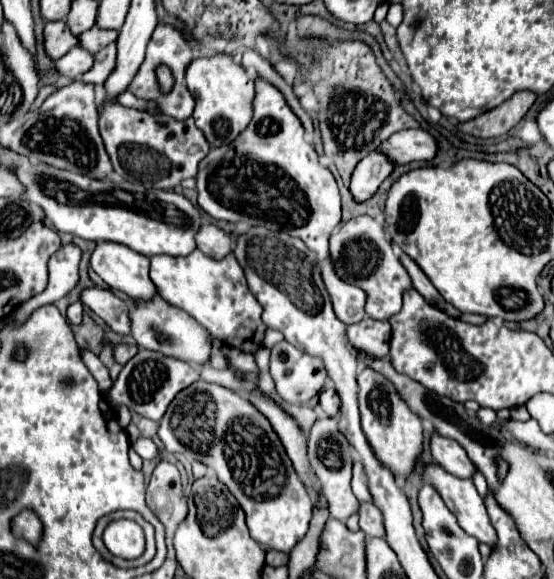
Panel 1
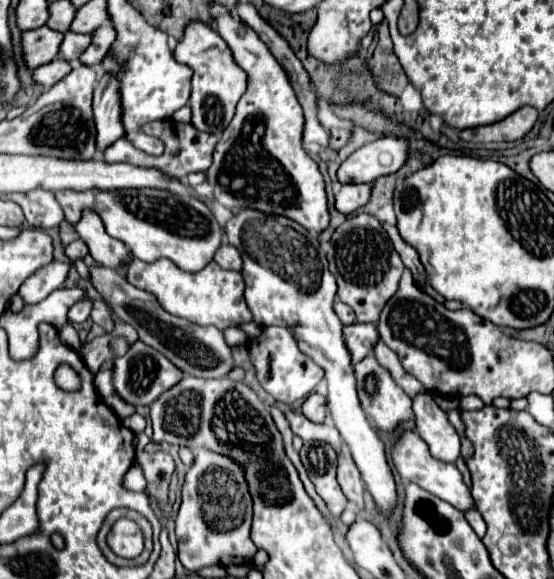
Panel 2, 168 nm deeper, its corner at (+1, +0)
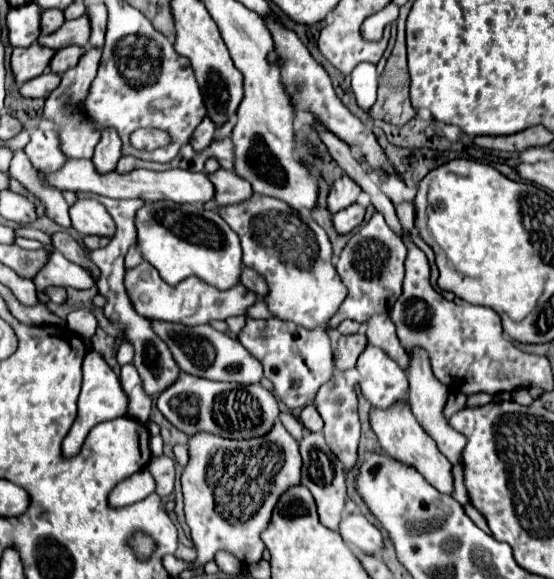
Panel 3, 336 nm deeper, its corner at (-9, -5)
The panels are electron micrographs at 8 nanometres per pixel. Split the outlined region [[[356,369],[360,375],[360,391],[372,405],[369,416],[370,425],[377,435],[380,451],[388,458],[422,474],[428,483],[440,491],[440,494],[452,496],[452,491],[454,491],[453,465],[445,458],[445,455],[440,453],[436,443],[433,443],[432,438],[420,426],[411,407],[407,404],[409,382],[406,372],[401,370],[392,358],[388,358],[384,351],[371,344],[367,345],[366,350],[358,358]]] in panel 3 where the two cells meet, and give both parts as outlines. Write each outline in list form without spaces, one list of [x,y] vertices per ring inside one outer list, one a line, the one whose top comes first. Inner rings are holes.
[[[368,344],[358,358],[356,369],[360,375],[360,391],[372,408],[388,410],[408,402],[406,372],[380,348]]]
[[[398,403],[397,406],[388,408],[388,410],[372,408],[369,418],[372,430],[377,435],[381,452],[385,453],[388,458],[422,474],[428,483],[440,491],[440,494],[452,496],[452,491],[454,491],[453,465],[445,458],[445,455],[440,453],[436,443],[433,443],[432,438],[420,426],[409,404]]]

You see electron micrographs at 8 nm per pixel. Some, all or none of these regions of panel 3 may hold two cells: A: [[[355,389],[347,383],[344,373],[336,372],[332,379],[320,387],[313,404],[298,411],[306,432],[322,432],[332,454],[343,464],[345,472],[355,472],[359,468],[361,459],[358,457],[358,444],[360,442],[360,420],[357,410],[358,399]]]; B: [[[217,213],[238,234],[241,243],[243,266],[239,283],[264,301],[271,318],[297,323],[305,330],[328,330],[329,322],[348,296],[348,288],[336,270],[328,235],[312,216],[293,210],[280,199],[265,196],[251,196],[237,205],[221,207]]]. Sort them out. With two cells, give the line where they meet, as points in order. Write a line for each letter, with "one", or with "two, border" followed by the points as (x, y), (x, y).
A: two, border (313, 403), (323, 423), (322, 431)
B: two, border (243, 266), (253, 268), (264, 280), (266, 291), (261, 298)

